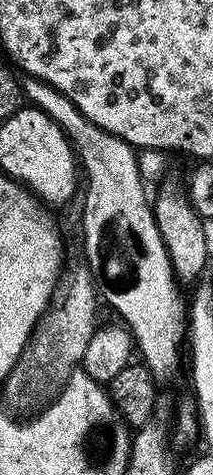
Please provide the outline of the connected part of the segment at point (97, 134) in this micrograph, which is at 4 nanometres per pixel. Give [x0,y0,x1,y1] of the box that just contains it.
[23,78,187,381]

